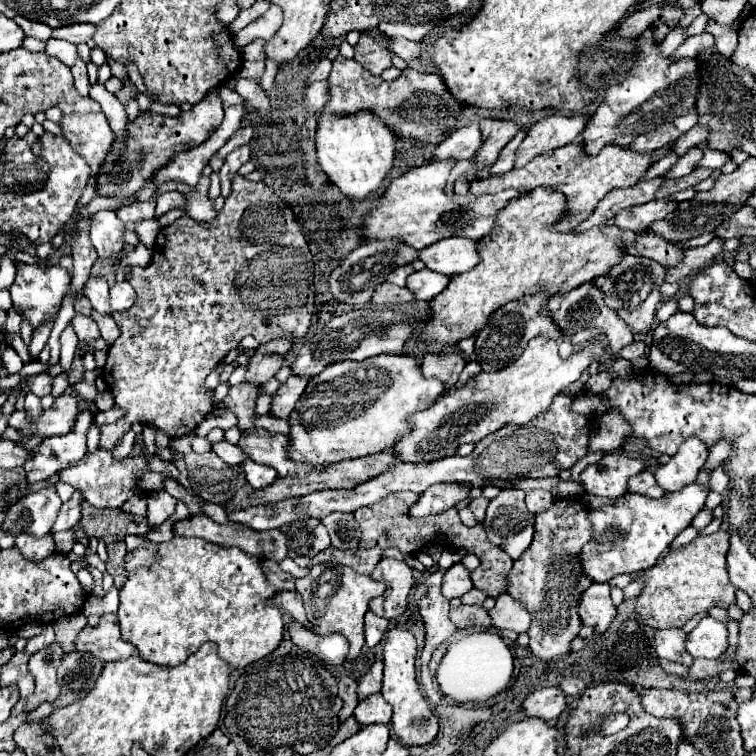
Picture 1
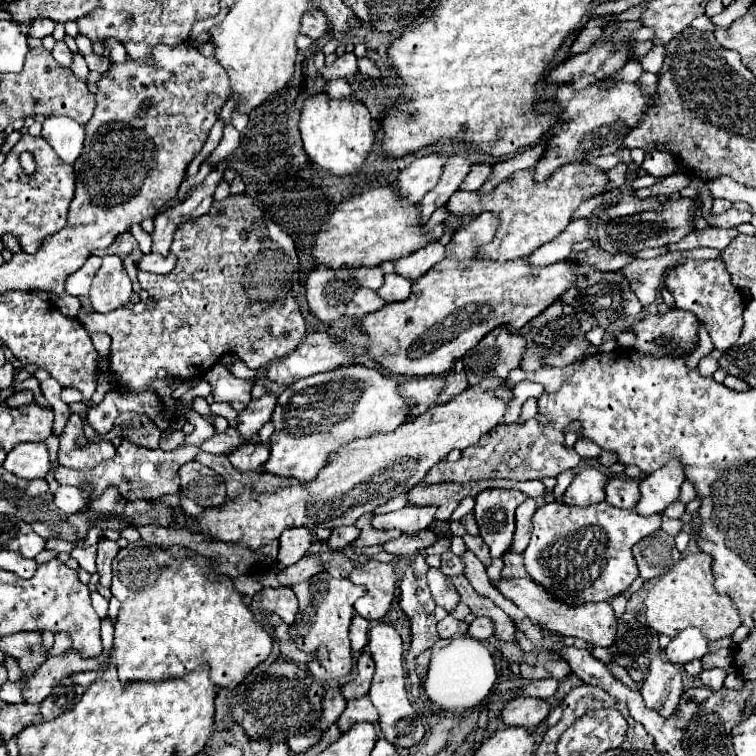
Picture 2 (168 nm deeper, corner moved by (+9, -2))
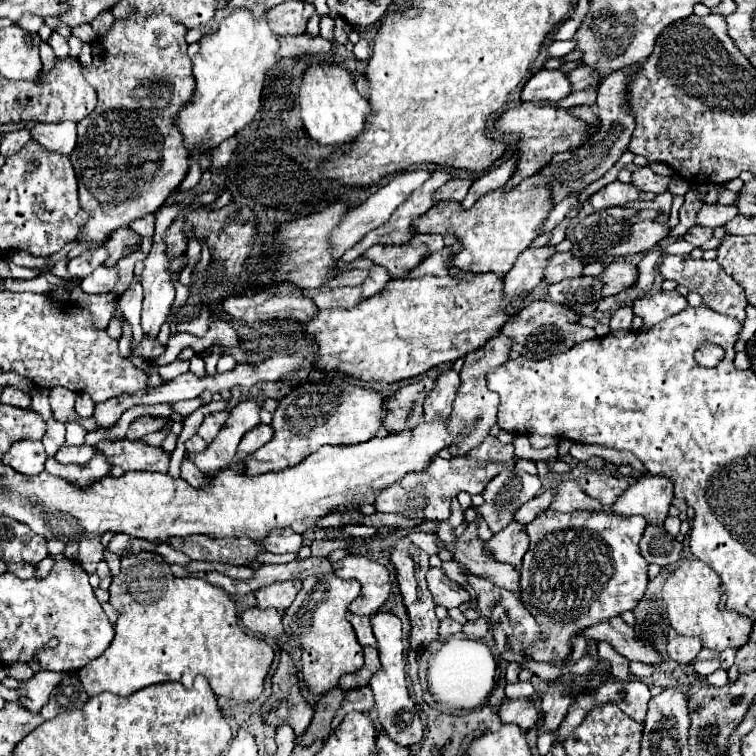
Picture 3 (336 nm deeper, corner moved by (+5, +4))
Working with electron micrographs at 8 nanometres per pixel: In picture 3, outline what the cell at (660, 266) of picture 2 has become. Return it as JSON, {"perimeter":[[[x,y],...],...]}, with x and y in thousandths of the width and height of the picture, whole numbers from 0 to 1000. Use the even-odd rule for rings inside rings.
{"perimeter":[[[827,344],[808,347],[800,354],[800,360],[795,362],[795,370],[798,370],[798,392],[819,389],[821,384],[827,384],[827,381],[840,376],[843,352],[837,352],[835,347],[827,347]]]}

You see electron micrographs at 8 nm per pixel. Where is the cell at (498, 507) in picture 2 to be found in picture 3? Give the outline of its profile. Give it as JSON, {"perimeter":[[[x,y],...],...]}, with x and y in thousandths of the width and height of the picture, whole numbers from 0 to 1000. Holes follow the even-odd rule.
{"perimeter":[[[663,624],[663,630],[655,630],[642,651],[639,651],[639,669],[631,672],[631,677],[642,685],[647,693],[647,701],[652,706],[671,698],[671,693],[679,690],[681,677],[702,659],[708,659],[716,651],[716,635],[713,630],[702,630],[697,624]]]}

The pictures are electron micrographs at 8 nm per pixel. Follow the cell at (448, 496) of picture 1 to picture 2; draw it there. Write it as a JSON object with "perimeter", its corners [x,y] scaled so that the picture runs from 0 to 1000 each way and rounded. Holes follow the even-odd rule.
{"perimeter":[[[536,669],[536,672],[525,675],[525,677],[496,683],[491,693],[499,701],[522,698],[522,701],[530,701],[536,706],[549,706],[549,704],[562,701],[575,688],[575,677],[578,677],[575,669],[562,669],[562,672]]]}

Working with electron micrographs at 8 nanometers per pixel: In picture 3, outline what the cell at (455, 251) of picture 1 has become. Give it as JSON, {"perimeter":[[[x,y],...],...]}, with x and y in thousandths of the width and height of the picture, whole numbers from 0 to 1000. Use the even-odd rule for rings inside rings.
{"perimeter":[[[496,323],[488,328],[483,341],[493,344],[501,352],[515,354],[517,365],[536,365],[536,360],[546,357],[552,349],[560,347],[565,339],[565,323],[552,323],[552,325],[528,325],[528,323]]]}

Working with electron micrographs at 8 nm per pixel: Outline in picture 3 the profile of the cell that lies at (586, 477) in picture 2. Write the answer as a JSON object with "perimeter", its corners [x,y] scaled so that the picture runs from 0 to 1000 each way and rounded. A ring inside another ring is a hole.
{"perimeter":[[[745,635],[737,643],[737,656],[731,659],[729,669],[739,677],[758,677],[758,675],[798,675],[795,664],[776,656],[763,635]]]}

